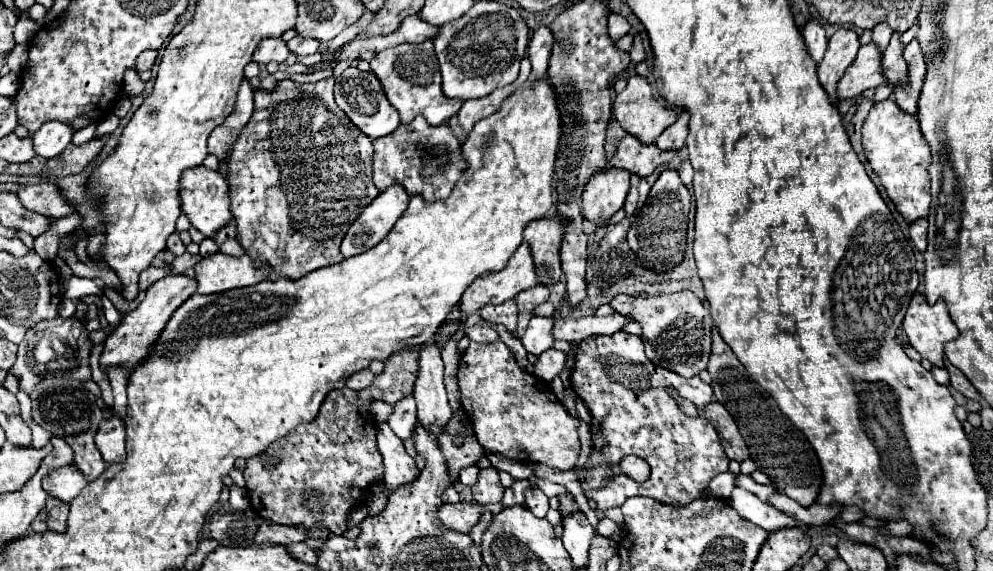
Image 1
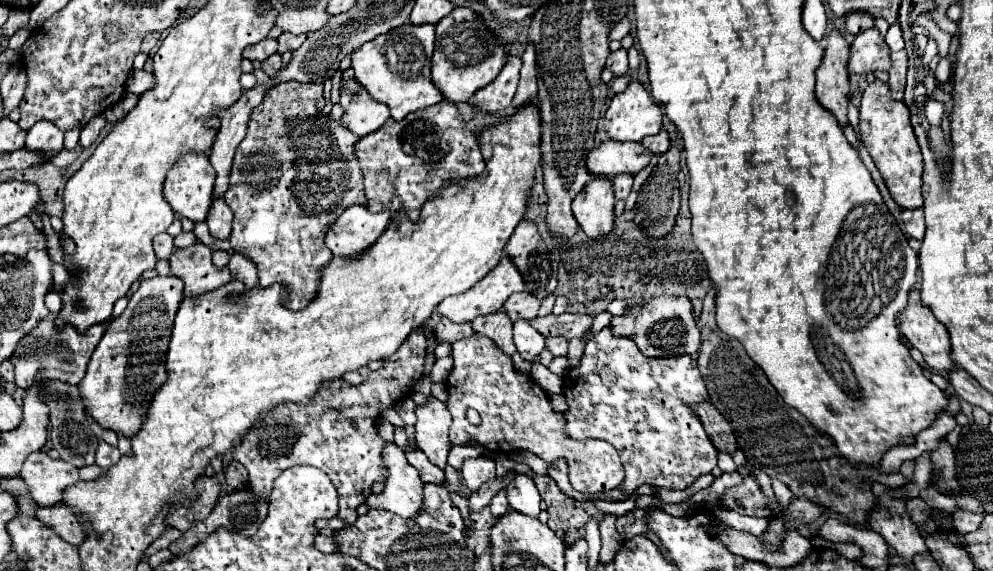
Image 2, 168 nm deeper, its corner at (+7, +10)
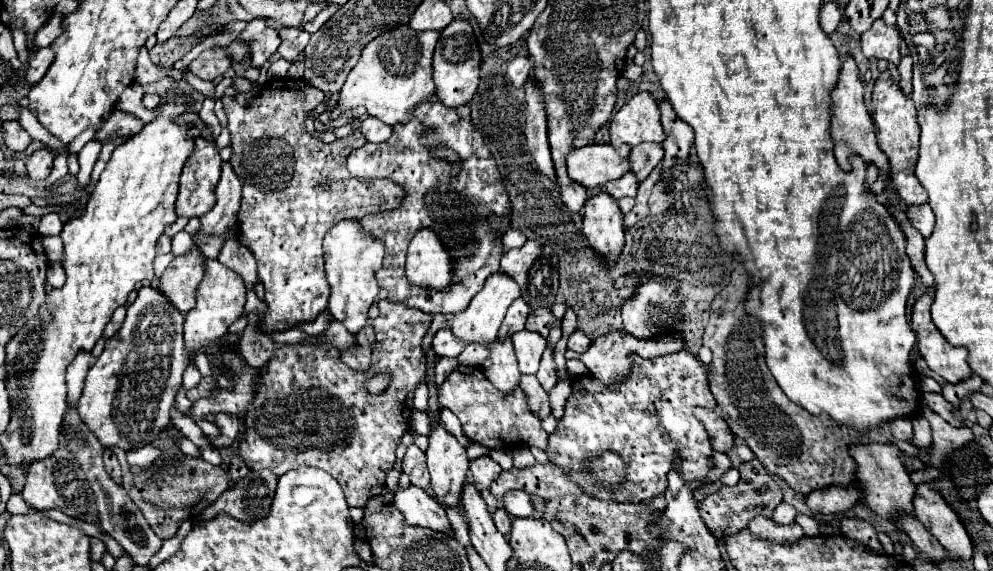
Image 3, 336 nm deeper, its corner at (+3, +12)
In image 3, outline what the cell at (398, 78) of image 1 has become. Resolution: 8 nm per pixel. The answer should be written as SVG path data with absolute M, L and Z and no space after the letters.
M400 26L368 42L338 94L338 108L332 112L332 118L338 118L344 110L364 108L370 116L376 116L384 124L392 126L406 122L416 104L434 98L432 52L438 36L440 34L434 30L412 32L410 26Z

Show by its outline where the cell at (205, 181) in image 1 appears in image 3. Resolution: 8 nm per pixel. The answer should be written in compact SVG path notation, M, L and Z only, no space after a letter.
M204 138L194 140L194 152L186 160L180 176L180 192L176 202L178 216L204 216L216 204L216 184L220 180L220 150Z

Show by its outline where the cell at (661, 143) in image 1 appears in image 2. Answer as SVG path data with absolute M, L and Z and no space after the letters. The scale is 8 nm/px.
M660 130L656 136L648 136L642 140L642 144L648 148L648 152L652 154L664 154L670 146L670 136L666 130Z

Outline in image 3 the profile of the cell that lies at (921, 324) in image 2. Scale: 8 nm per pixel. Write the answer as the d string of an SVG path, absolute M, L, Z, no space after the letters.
M928 292L916 300L912 310L912 330L918 336L920 356L926 360L932 372L940 374L950 384L958 384L960 380L972 376L972 370L966 362L968 350L956 348L948 344L948 340L944 340L944 336L934 326L930 316L932 300L934 300L934 294Z

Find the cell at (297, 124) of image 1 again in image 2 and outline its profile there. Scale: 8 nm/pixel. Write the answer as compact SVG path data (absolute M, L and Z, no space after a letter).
M292 80L268 90L262 104L252 112L246 138L238 144L230 174L230 188L224 194L226 204L234 212L234 228L230 234L232 248L254 260L260 286L282 282L290 288L290 296L284 300L290 310L308 306L308 302L316 296L320 270L332 258L332 252L324 244L324 234L332 222L336 222L348 206L360 204L362 200L366 204L364 178L354 154L358 136L348 128L336 128L336 120L318 110L316 104L322 100L322 88L322 84L302 84Z

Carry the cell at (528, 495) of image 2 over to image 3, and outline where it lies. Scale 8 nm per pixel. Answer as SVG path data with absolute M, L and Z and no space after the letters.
M512 490L512 492L504 494L502 506L508 514L512 514L516 518L524 518L524 516L530 516L534 512L532 502L530 502L530 494L526 494L522 490Z

